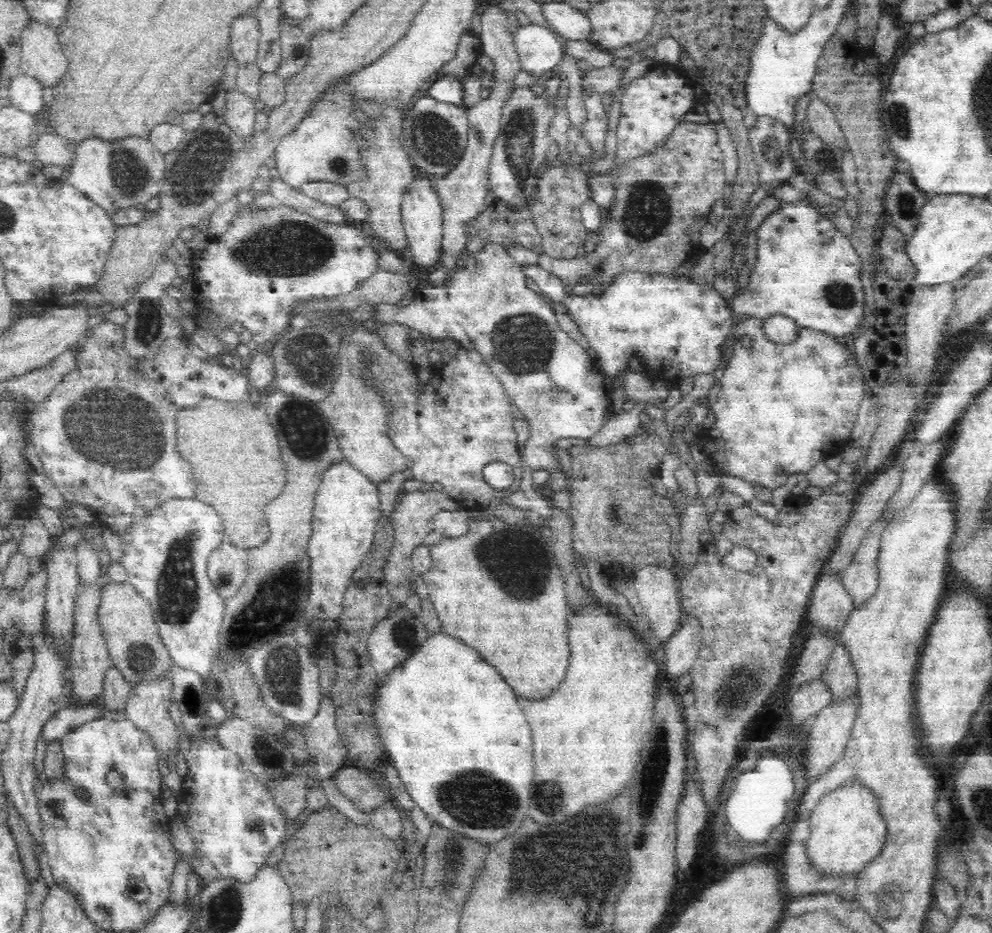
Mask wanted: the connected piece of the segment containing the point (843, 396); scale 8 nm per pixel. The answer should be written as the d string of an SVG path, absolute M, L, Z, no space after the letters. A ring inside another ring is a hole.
M754 317L739 318L733 328L732 341L734 356L724 369L722 388L712 407L716 420L711 425L712 442L707 454L714 465L724 468L729 475L750 483L761 482L774 489L783 485L789 475L812 471L836 450L836 444L842 444L842 448L850 444L850 434L867 385L856 358L842 342L826 332L805 327L797 328L797 336L792 341L776 342L766 335L766 322ZM744 338L750 342L744 344Z

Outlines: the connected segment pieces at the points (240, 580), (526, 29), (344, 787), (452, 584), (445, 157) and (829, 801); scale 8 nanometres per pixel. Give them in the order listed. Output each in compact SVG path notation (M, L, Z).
M228 540L220 542L208 554L206 574L212 588L227 601L240 590L246 580L246 550Z
M530 22L518 27L515 44L522 69L540 76L560 63L564 37L548 24Z
M343 765L332 775L338 791L360 811L369 813L385 803L384 794L373 777L371 770L352 765Z
M481 518L470 523L470 528L466 534L462 536L442 537L440 542L429 545L429 553L431 556L430 568L421 574L426 586L429 597L432 599L440 622L442 623L443 632L452 636L461 638L466 644L474 646L490 664L494 664L500 674L508 680L508 684L512 684L516 694L528 696L528 698L544 698L548 696L564 678L566 674L566 666L568 666L568 640L566 640L566 612L564 612L564 586L562 586L561 572L554 556L553 546L542 536L545 533L542 528L533 523L531 524L508 524L498 518Z
M428 95L413 99L403 116L402 143L405 153L412 159L416 169L425 169L430 176L444 176L456 160L460 160L467 142L468 119L462 104L436 100Z
M848 785L839 790L816 804L808 822L810 832L802 849L805 866L816 880L859 879L884 843L885 827L877 815L872 795L860 785Z

